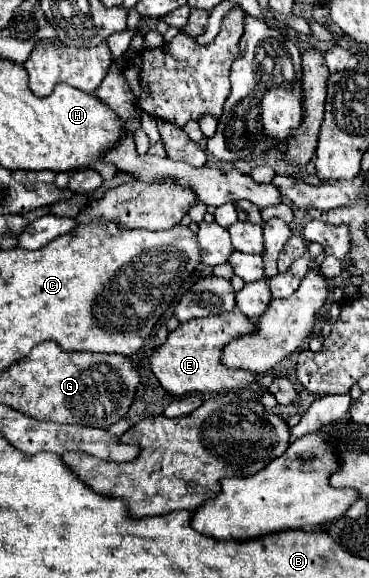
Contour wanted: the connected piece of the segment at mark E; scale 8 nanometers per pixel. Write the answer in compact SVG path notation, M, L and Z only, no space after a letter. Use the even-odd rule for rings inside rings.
M238 309L230 313L190 319L186 323L180 323L174 331L170 331L166 343L160 345L150 355L150 369L160 381L162 389L166 389L170 395L218 393L224 389L246 387L254 383L254 373L242 369L228 369L220 363L220 357L222 357L222 347L226 343L250 331L254 331L254 323L246 319L246 315L242 315Z

